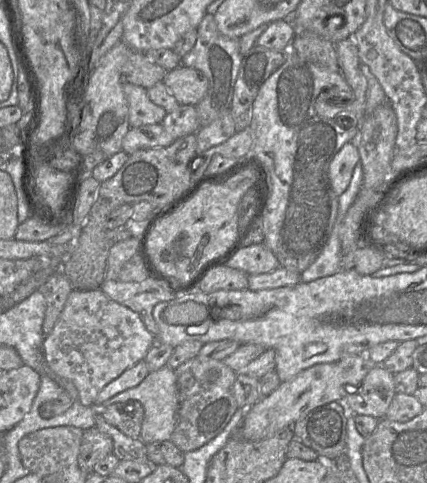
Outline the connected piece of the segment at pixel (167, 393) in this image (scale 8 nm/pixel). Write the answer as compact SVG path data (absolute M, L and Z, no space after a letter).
M165 366L157 371L150 372L136 387L127 389L106 400L101 408L115 403L138 401L143 409L143 421L140 439L146 443L167 441L171 439L178 420L179 396L175 371Z

